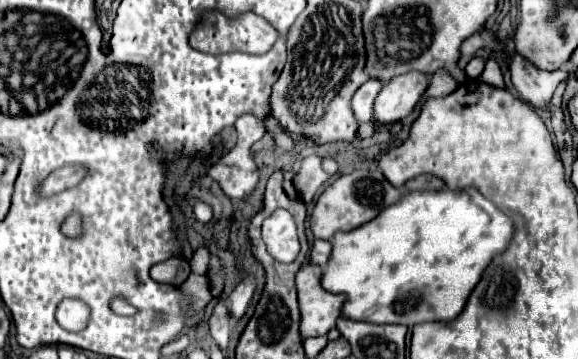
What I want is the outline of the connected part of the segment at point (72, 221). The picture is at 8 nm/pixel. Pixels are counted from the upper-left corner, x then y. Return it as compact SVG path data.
M71 214L65 224L63 224L63 232L69 236L69 238L75 238L81 234L81 218L79 214Z

